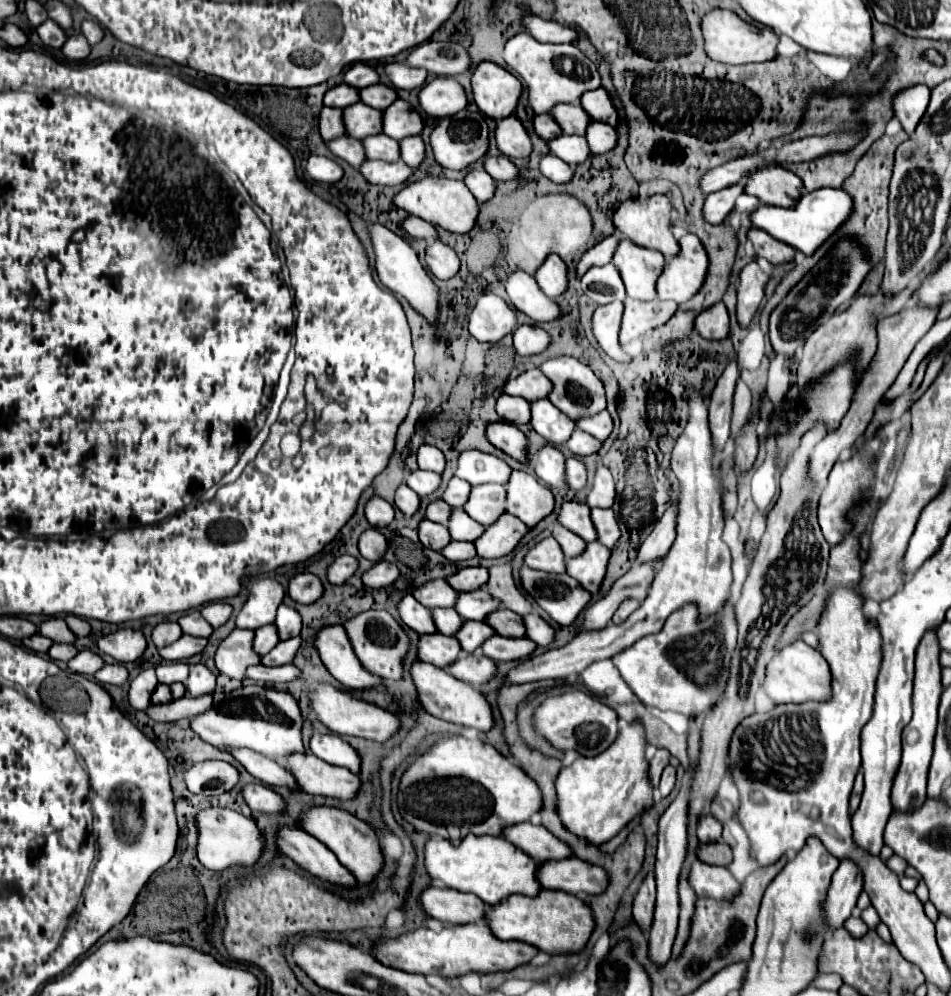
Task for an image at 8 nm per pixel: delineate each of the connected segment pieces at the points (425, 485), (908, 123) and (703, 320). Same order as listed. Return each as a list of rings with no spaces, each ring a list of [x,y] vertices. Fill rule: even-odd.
[[[416,470],[416,472],[410,474],[410,478],[406,480],[406,484],[408,484],[420,498],[424,498],[424,496],[430,496],[432,492],[438,490],[440,480],[442,480],[442,478],[440,478],[438,474],[434,474],[434,472]]]
[[[912,86],[896,96],[894,116],[902,122],[908,134],[914,134],[920,118],[924,116],[930,102],[930,90],[926,86]]]
[[[724,302],[714,304],[696,318],[696,330],[706,340],[724,340],[730,334],[730,318]]]

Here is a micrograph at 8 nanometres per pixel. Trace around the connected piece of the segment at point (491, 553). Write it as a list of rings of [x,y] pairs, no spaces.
[[[502,514],[496,524],[486,528],[486,532],[474,542],[480,558],[502,558],[508,556],[530,528],[512,514]]]

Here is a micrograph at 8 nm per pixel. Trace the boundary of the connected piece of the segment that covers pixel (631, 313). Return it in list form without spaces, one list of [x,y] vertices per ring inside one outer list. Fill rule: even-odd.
[[[626,298],[624,300],[624,316],[622,316],[622,330],[620,330],[620,342],[626,344],[634,338],[644,336],[646,332],[652,332],[666,324],[678,310],[678,304],[664,302],[664,300],[652,300],[652,302],[640,302]]]

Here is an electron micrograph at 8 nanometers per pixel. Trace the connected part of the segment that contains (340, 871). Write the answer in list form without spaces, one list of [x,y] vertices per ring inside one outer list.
[[[284,826],[278,834],[278,846],[288,858],[292,858],[300,868],[310,872],[312,876],[318,876],[342,888],[358,886],[354,874],[338,862],[334,852],[322,842],[318,842],[318,838],[310,836],[308,832],[300,828]]]

